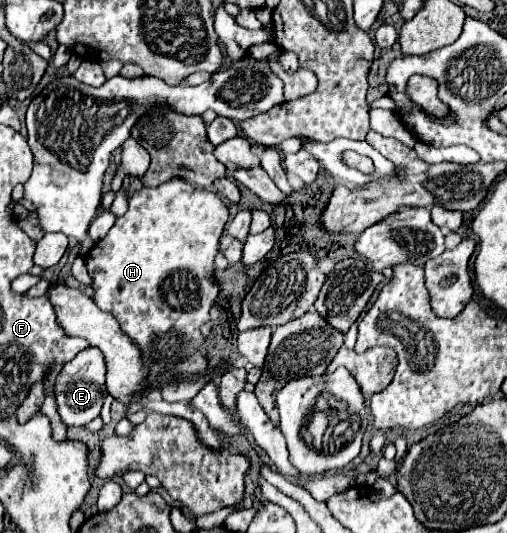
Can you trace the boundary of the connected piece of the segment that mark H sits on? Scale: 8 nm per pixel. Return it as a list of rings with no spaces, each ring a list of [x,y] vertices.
[[[168,180],[156,188],[138,190],[128,200],[128,212],[114,222],[110,232],[86,256],[94,290],[92,300],[100,310],[114,314],[122,332],[140,348],[148,368],[146,384],[162,388],[180,382],[176,378],[200,378],[208,370],[208,358],[202,354],[206,336],[200,328],[210,322],[210,308],[220,294],[214,278],[214,258],[226,222],[228,208],[214,192],[198,190],[188,186],[188,182]]]

